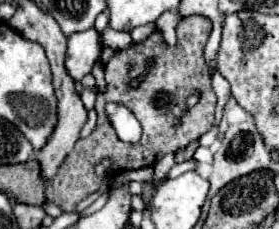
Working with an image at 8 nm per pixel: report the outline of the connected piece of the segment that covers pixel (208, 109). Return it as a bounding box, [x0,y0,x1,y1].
[51,16,217,212]

